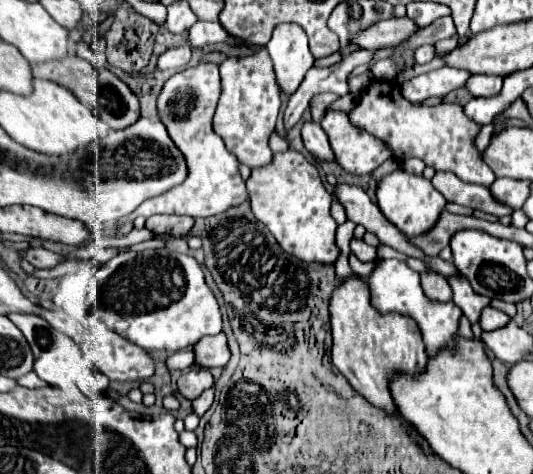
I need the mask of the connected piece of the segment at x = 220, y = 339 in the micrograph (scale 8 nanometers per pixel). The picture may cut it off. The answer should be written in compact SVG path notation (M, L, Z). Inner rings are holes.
M218 333L218 335L212 335L212 337L202 337L194 345L194 355L196 355L194 363L204 367L204 369L224 367L230 359L230 349L226 345L226 335Z

